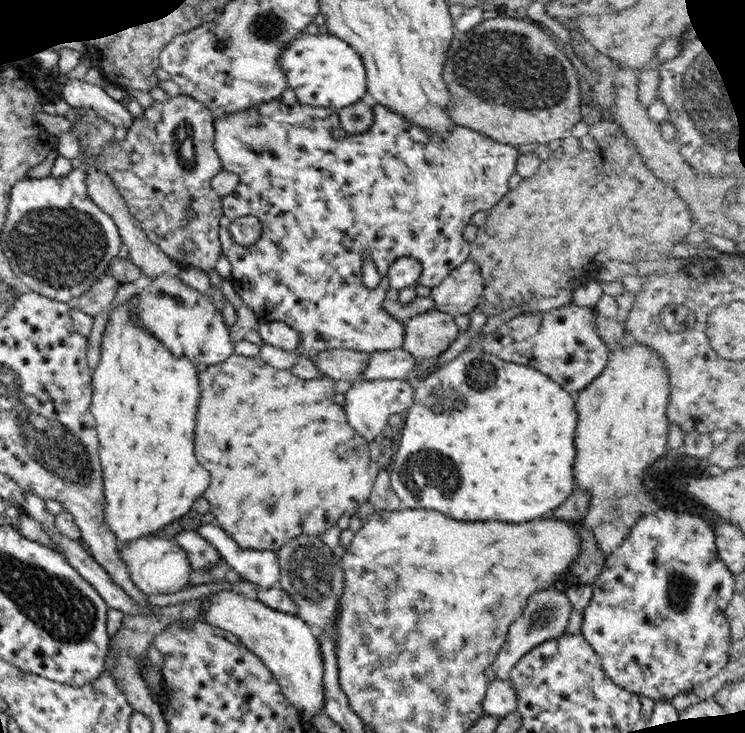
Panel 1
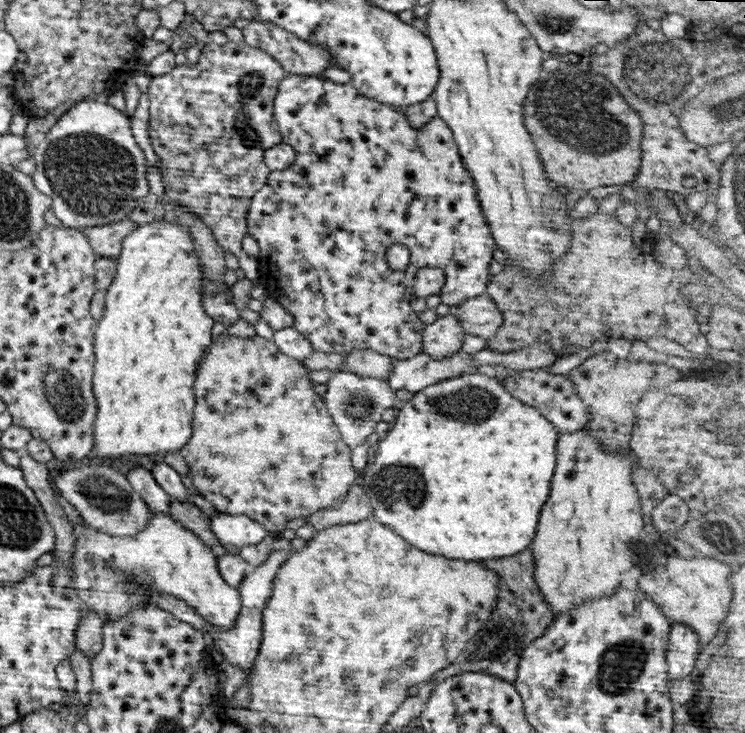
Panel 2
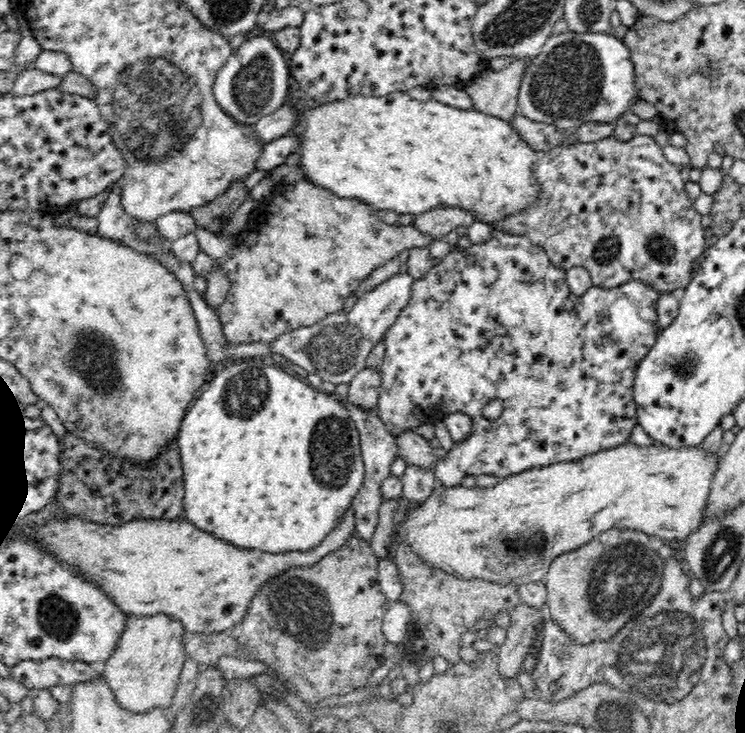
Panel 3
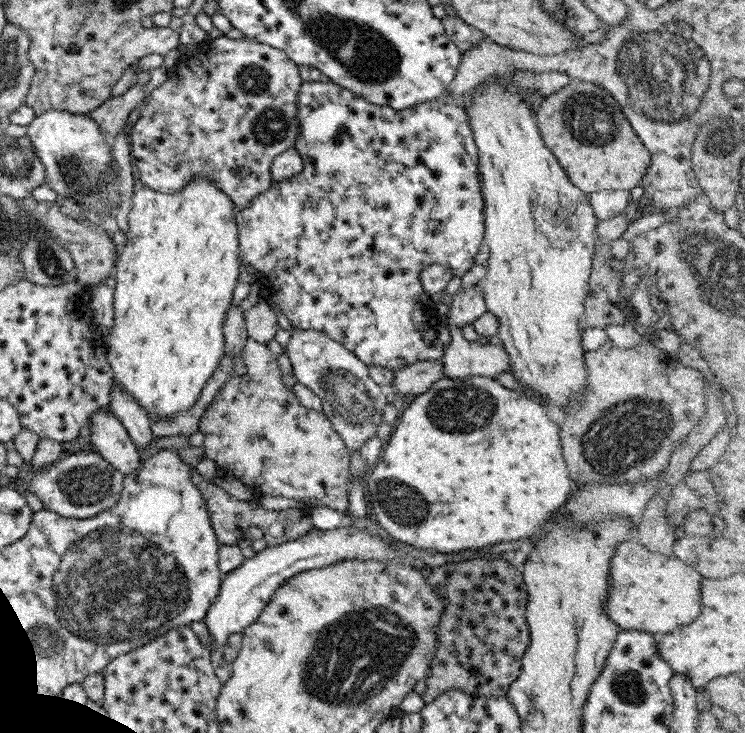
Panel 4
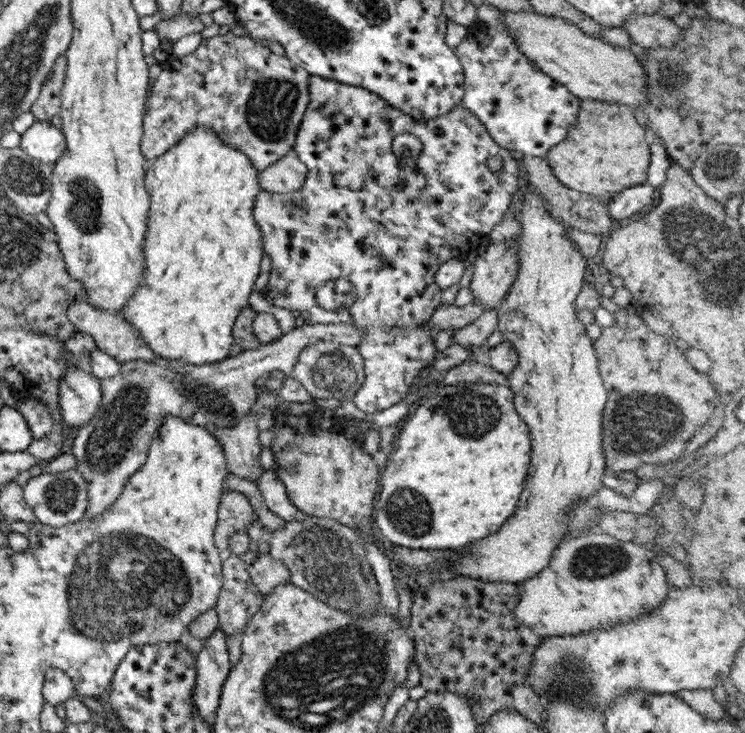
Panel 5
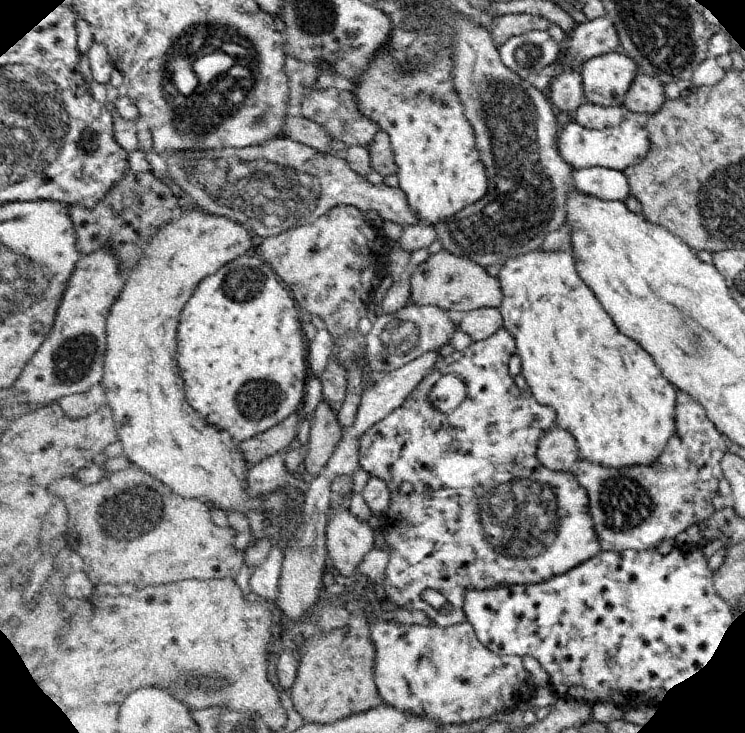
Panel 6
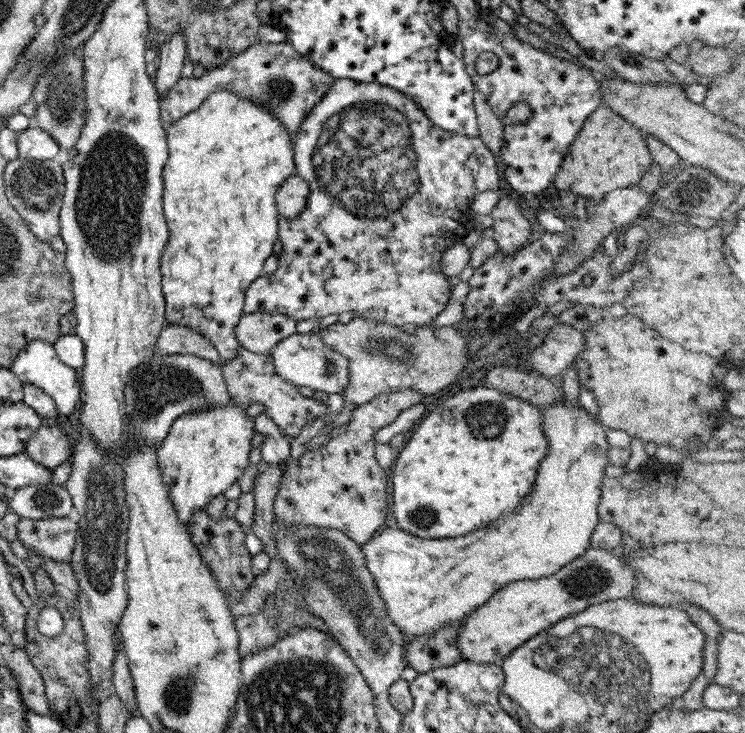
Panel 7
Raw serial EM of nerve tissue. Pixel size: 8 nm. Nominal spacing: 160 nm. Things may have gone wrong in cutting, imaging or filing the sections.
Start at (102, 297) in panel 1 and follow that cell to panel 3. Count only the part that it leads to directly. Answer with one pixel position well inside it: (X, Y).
(495, 92)

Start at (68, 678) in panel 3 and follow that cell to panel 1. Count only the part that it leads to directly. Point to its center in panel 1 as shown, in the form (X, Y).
(735, 549)

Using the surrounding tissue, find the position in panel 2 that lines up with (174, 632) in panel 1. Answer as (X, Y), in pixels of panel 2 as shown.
(116, 577)

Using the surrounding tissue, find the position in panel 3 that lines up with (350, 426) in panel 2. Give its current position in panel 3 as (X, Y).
(313, 344)

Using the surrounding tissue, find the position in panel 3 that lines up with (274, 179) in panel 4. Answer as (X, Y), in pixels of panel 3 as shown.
(561, 269)

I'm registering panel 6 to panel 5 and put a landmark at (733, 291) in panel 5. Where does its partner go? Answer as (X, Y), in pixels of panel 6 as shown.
(151, 661)

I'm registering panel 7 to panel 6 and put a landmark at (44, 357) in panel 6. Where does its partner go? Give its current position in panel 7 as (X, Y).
(614, 590)

